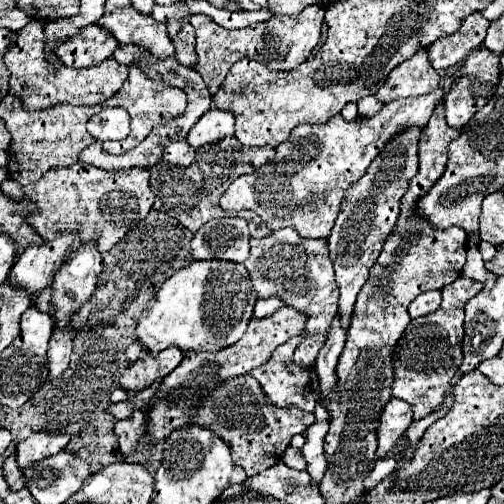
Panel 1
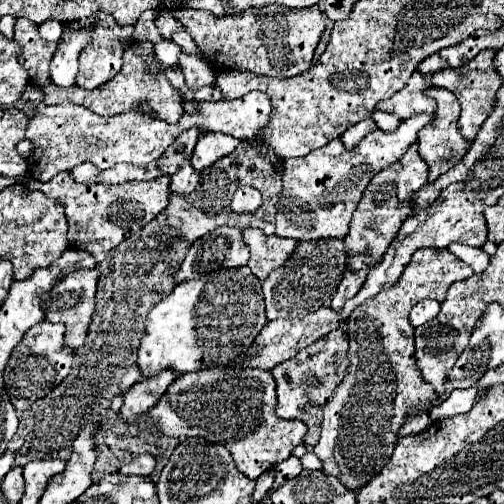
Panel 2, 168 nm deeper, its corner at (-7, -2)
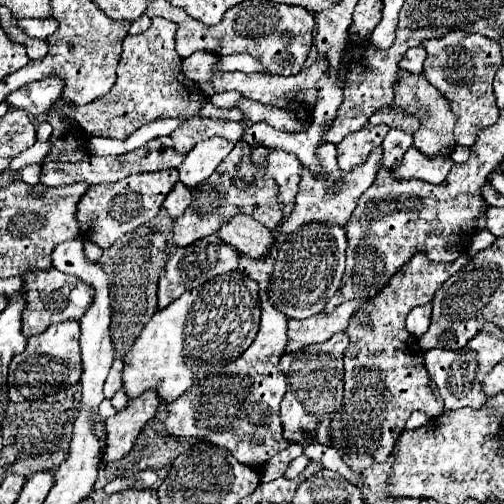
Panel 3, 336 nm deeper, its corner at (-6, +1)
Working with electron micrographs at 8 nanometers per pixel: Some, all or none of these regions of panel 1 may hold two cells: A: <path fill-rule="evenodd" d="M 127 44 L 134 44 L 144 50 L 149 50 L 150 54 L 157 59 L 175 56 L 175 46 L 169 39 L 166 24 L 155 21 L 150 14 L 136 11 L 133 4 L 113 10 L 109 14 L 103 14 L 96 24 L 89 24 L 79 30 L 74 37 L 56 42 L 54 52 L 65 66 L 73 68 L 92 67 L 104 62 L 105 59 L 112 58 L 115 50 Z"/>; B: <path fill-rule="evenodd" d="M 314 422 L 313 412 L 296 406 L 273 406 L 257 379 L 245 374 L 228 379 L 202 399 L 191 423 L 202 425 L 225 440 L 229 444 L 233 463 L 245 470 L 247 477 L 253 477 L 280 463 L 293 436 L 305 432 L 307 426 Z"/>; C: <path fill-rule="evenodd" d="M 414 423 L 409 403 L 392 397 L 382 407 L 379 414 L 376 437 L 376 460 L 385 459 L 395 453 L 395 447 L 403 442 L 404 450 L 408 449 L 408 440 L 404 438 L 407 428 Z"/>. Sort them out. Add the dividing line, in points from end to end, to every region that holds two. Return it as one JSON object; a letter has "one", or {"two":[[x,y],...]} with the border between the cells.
{"A":{"two":[[96,25],[102,26],[107,30],[119,46]]},"B":"one","C":"one"}

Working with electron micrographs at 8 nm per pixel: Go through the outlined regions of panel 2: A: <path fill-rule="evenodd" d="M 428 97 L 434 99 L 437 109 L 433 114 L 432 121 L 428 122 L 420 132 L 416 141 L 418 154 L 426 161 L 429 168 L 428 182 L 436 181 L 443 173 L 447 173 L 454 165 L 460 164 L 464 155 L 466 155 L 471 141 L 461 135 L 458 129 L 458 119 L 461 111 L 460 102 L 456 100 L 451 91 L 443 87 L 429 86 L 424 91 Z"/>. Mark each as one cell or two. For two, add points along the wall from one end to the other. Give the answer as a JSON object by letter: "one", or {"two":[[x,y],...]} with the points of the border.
{"A":"one"}

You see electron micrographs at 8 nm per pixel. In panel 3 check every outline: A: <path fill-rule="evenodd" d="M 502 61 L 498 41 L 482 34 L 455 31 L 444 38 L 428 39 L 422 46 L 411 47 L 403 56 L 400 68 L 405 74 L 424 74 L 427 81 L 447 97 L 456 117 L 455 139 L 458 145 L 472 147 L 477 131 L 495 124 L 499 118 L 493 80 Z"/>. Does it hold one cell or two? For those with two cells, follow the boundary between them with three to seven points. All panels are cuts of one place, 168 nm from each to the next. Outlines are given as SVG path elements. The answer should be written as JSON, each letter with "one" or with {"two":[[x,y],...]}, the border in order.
{"A":{"two":[[421,46],[426,52],[422,72]]}}

